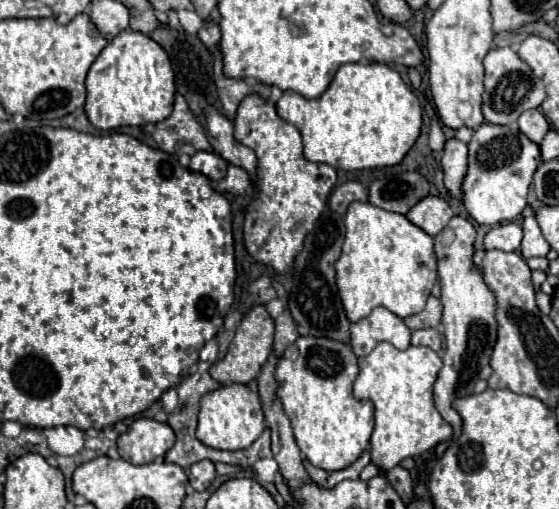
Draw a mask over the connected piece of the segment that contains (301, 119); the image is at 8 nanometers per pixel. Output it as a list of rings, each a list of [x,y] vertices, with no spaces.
[[[384,63],[342,65],[322,97],[304,99],[298,93],[284,91],[276,111],[302,133],[304,157],[308,161],[328,163],[344,171],[398,165],[422,127],[418,97],[406,87],[398,71]]]

